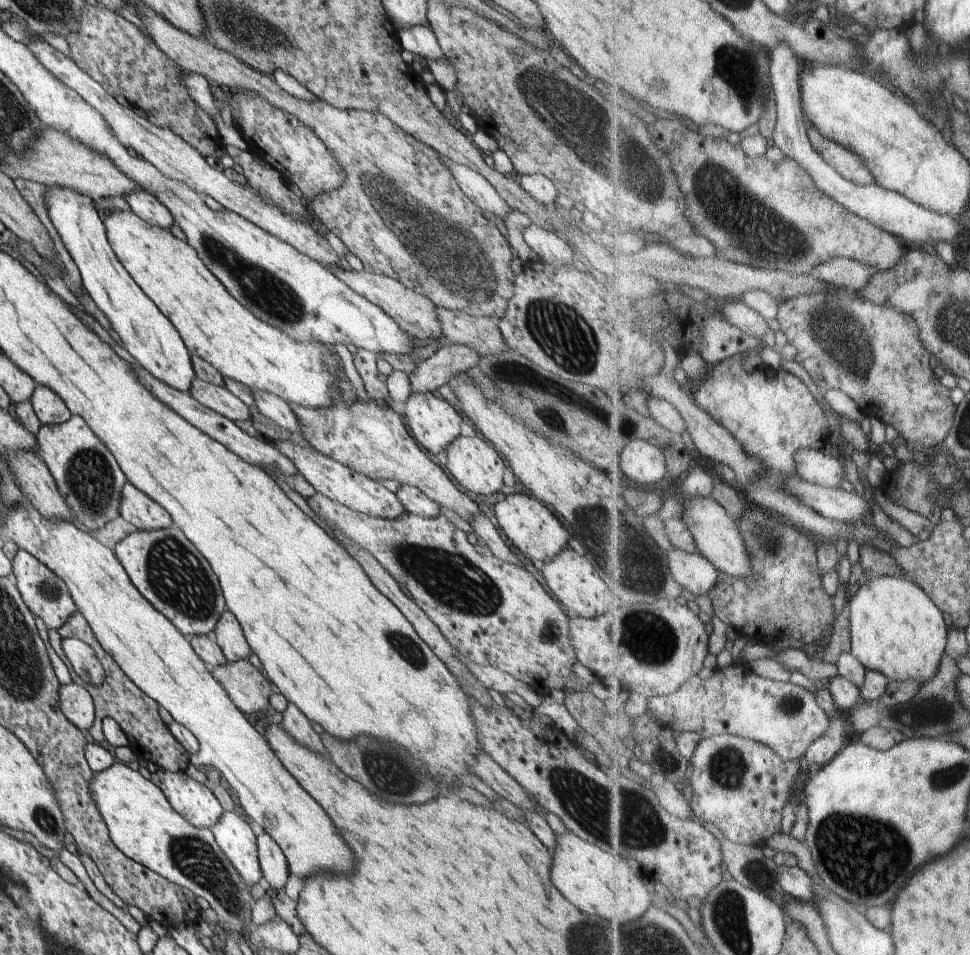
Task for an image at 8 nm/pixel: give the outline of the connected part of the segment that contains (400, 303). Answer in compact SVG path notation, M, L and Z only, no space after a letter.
M341 266L328 270L332 271L342 282L345 282L366 300L379 306L390 318L393 318L406 334L415 338L438 339L444 337L443 328L436 312L437 305L427 296L414 292L412 289L405 287L399 280L381 272L372 273L366 270L349 272Z

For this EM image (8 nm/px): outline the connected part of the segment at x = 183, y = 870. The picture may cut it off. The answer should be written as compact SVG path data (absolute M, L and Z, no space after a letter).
M120 760L95 773L89 791L114 846L120 852L171 883L187 888L196 897L205 898L218 914L218 924L227 933L239 936L243 928L250 928L254 905L251 888L244 884L244 879L226 858L210 829L199 829L190 824L170 806L157 784Z

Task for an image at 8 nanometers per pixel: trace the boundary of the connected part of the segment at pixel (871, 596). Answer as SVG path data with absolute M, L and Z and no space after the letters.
M896 575L866 578L861 582L860 589L851 598L850 603L853 620L853 653L862 659L869 669L887 672L894 681L919 678L926 683L936 676L943 663L943 656L948 654L950 624L944 618L945 610L940 608L940 605L920 583Z

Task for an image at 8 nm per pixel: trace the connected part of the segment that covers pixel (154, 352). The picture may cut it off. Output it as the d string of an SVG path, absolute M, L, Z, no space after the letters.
M46 187L48 216L81 274L83 288L108 318L118 342L144 370L183 393L189 392L195 376L191 355L174 323L150 300L122 266L107 239L107 230L93 201L72 187Z

